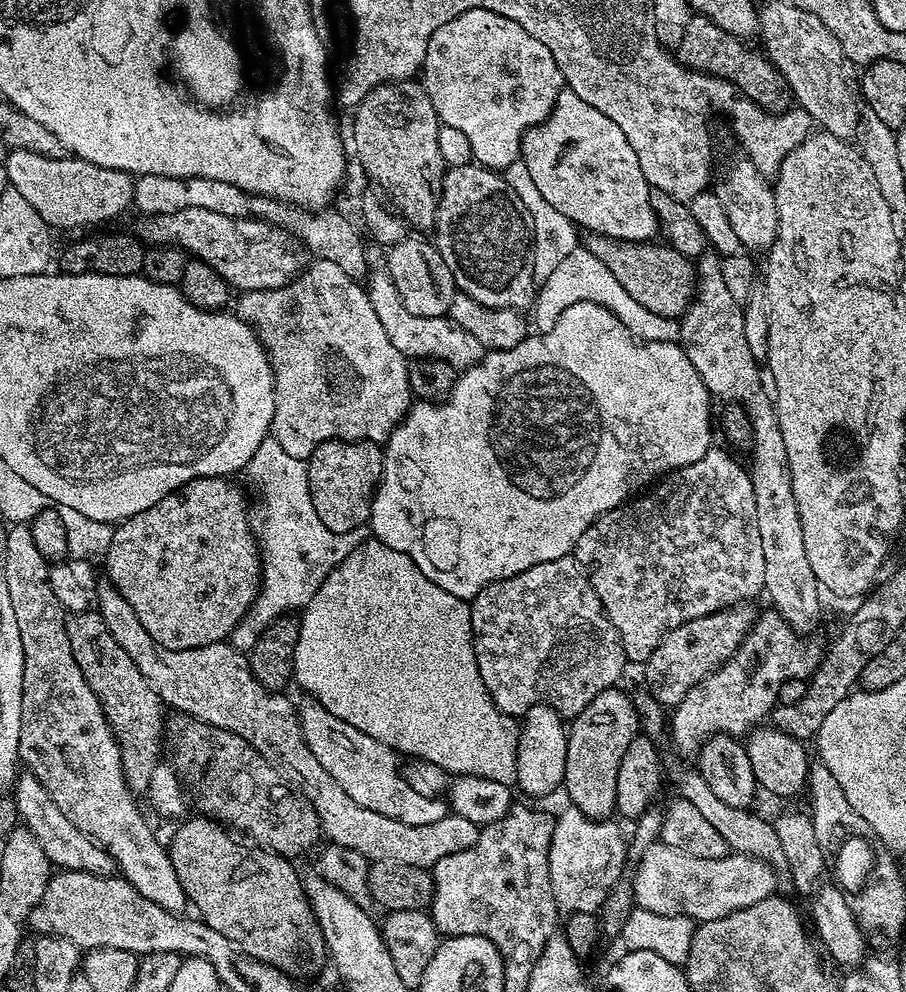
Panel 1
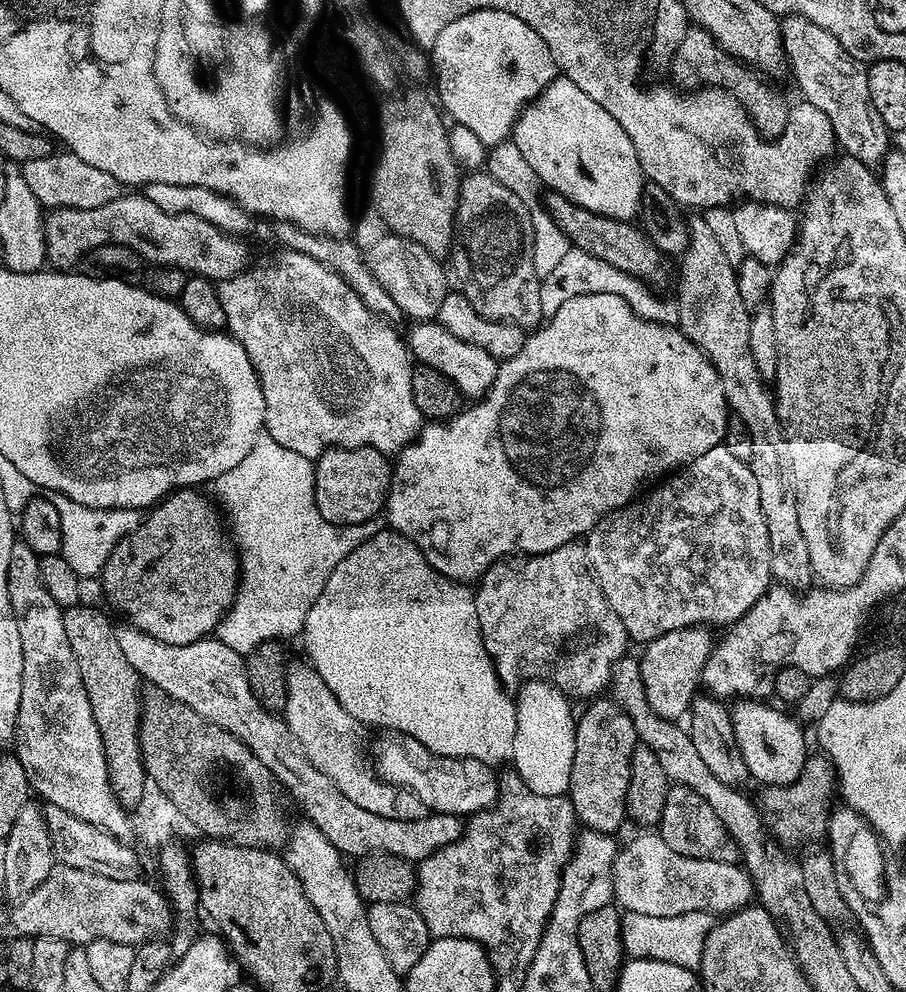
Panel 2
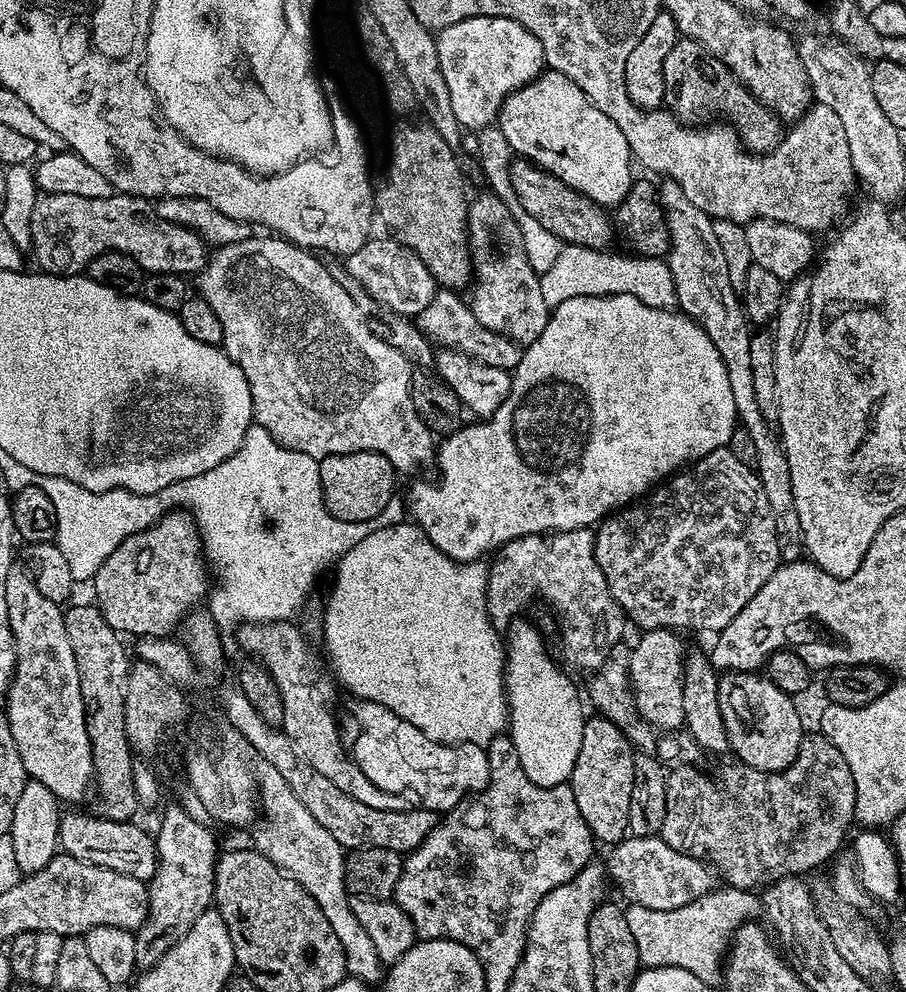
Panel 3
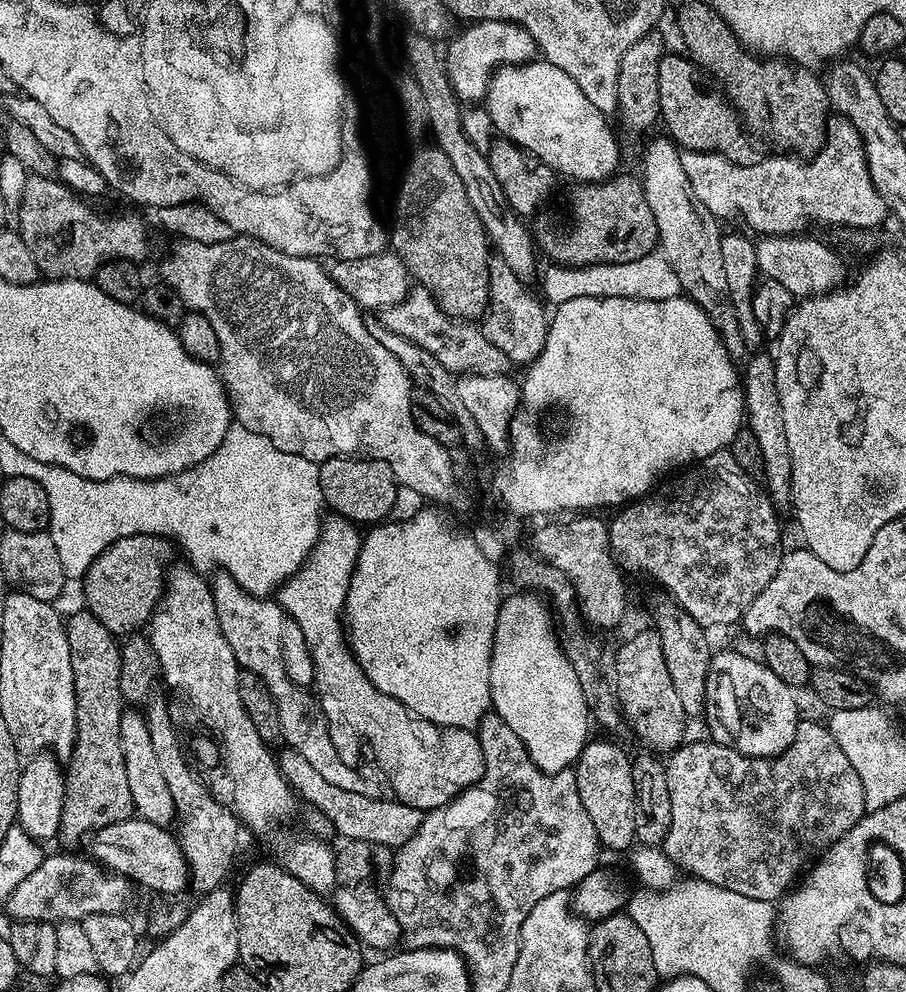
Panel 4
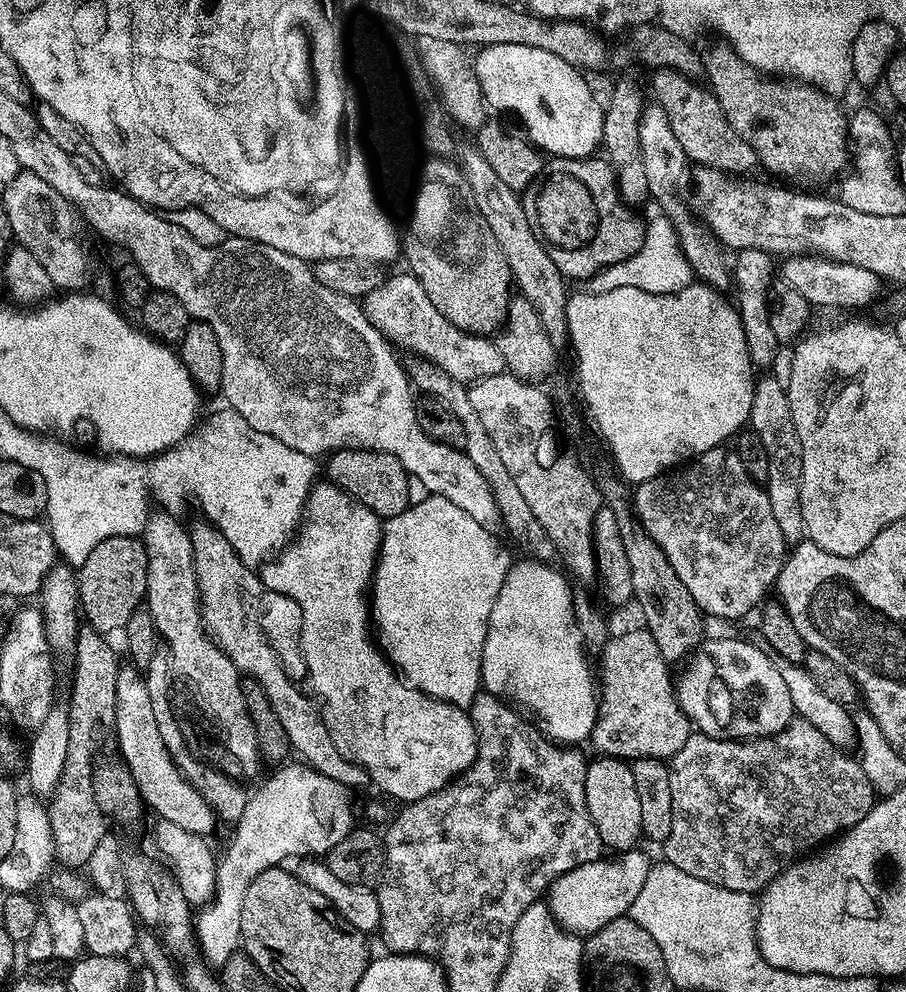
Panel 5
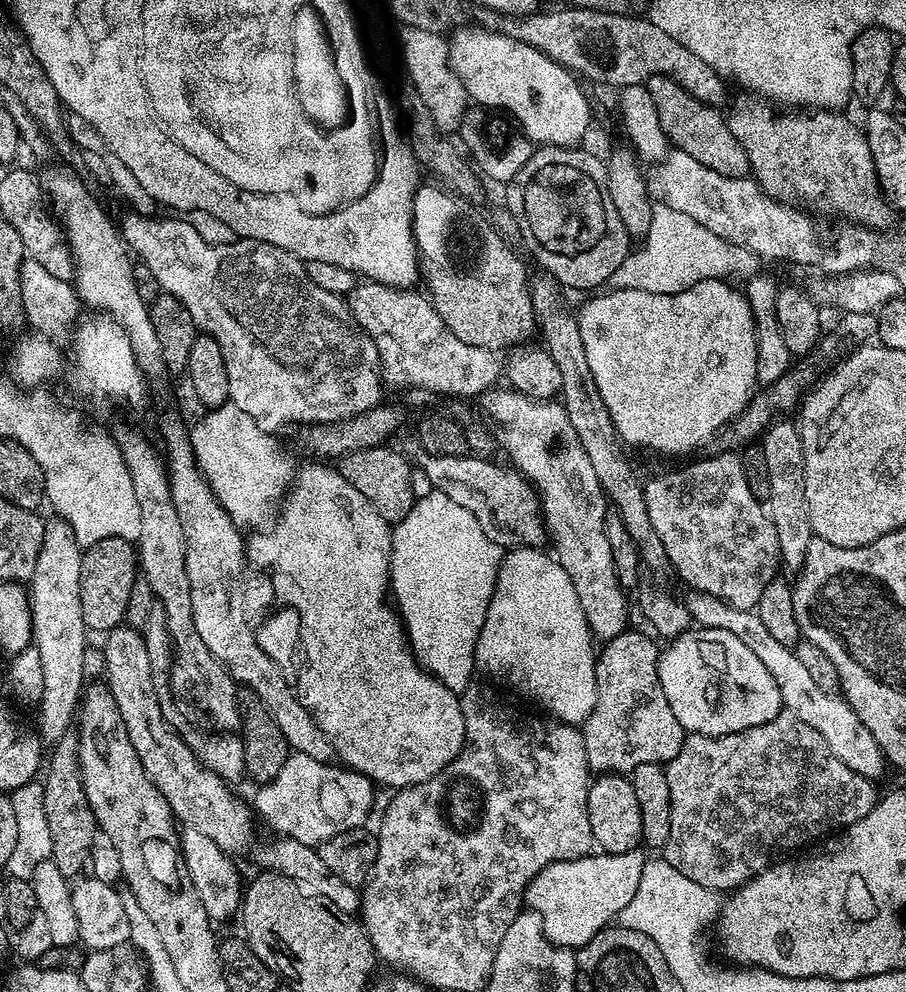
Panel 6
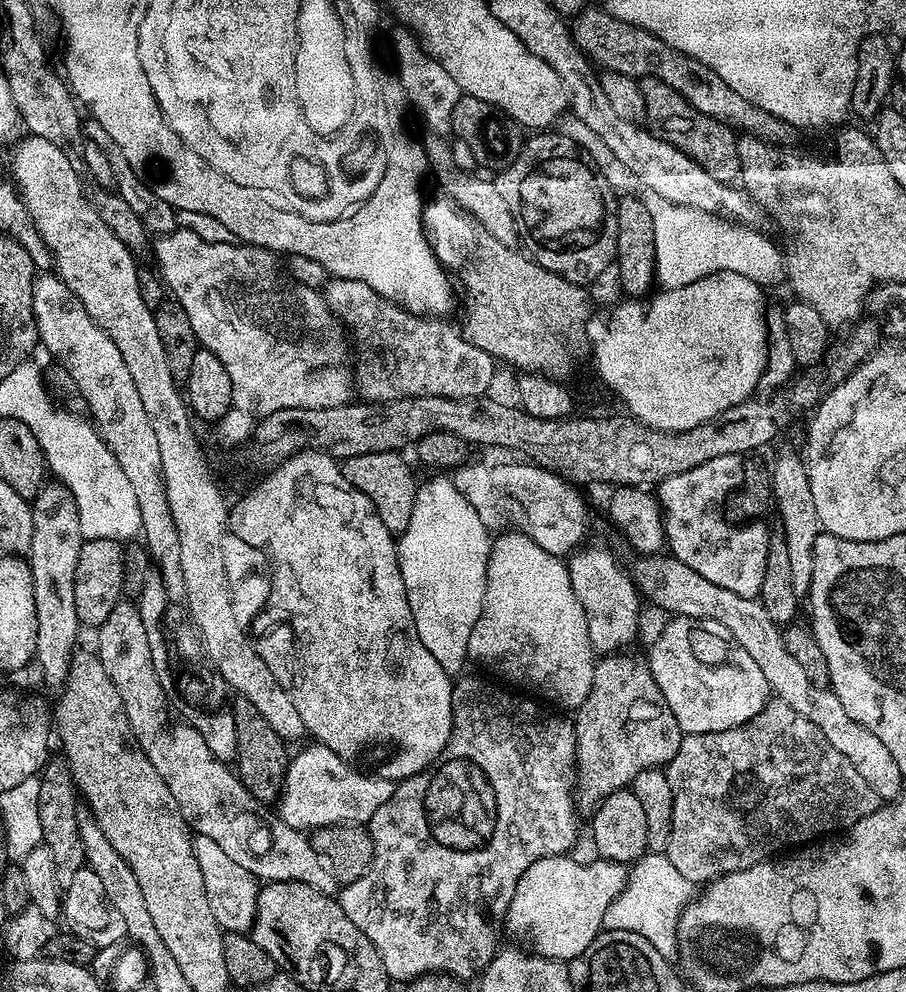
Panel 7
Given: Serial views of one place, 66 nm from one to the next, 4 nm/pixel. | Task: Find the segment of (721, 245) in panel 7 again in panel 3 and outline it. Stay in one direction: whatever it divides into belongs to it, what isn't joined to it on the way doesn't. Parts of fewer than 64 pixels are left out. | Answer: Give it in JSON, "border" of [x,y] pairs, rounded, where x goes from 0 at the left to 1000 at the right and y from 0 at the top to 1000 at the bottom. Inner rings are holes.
{"border":[[[592,228],[588,234],[582,235],[578,247],[581,248],[581,260],[585,268],[595,276],[598,288],[598,304],[603,304],[605,311],[615,310],[625,300],[638,300],[639,298],[681,298],[682,296],[695,296],[719,310],[742,310],[746,306],[746,293],[744,292],[744,280],[740,276],[736,265],[723,258],[708,258],[705,256],[692,256],[693,258],[679,258],[675,252],[660,250],[643,250],[637,246],[628,246],[620,249],[620,243],[607,236],[607,232]]]}

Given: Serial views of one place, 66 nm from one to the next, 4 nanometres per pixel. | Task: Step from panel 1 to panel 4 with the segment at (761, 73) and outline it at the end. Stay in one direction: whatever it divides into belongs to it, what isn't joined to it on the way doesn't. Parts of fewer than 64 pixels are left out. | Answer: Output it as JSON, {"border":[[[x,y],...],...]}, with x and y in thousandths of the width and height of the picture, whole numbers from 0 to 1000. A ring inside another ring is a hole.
{"border":[[[734,54],[728,59],[726,99],[728,121],[737,128],[736,136],[752,150],[760,153],[796,153],[811,165],[834,165],[841,160],[841,153],[834,150],[836,142],[823,132],[812,110],[804,104],[802,97],[786,78],[758,55]]]}

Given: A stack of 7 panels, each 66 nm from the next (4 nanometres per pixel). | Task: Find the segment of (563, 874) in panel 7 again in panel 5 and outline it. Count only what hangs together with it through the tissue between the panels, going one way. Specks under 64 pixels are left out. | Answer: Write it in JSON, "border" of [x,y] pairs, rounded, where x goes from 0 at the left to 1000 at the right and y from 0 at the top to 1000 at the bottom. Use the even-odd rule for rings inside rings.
{"border":[[[694,857],[683,860],[680,867],[663,865],[656,869],[647,869],[625,882],[609,888],[603,900],[603,910],[609,924],[618,930],[619,935],[634,940],[641,946],[664,938],[673,929],[692,924],[698,918],[700,905],[709,898],[713,889],[713,881],[717,874],[717,866],[708,857]]]}

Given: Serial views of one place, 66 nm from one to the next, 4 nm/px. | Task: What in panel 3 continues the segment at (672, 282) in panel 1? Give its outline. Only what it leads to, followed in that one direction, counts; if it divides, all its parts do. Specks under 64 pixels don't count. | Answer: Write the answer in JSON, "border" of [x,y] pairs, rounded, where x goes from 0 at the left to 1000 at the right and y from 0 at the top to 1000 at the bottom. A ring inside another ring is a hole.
{"border":[[[577,159],[566,160],[563,167],[563,179],[570,193],[570,202],[574,210],[583,218],[592,221],[595,229],[607,232],[607,236],[615,238],[624,247],[637,246],[643,250],[670,251],[678,238],[678,224],[671,220],[663,207],[651,200],[641,198],[625,183],[620,183],[603,170]]]}

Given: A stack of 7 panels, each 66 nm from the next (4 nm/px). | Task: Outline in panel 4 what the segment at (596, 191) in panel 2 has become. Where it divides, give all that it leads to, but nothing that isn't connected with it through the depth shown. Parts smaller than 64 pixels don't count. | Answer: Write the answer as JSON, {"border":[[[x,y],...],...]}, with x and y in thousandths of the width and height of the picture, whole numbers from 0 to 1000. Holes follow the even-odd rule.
{"border":[[[588,58],[582,65],[558,65],[547,70],[539,84],[536,108],[544,130],[555,140],[567,142],[584,157],[593,157],[619,178],[632,177],[640,181],[636,183],[666,183],[683,170],[680,168],[684,165],[684,145],[674,127],[667,122],[670,121],[668,114],[662,113],[642,91],[638,91],[638,83],[634,83],[625,71],[616,71],[616,67],[599,58]]]}

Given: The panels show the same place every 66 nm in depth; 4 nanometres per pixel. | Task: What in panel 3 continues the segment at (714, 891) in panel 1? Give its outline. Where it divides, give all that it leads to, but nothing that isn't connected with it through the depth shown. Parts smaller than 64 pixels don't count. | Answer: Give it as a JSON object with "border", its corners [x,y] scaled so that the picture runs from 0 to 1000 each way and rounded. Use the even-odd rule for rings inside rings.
{"border":[[[694,842],[672,859],[674,861],[669,866],[670,882],[674,888],[678,887],[692,910],[722,917],[748,916],[749,913],[759,912],[766,905],[787,898],[789,894],[790,883],[781,872],[744,857],[727,842]]]}

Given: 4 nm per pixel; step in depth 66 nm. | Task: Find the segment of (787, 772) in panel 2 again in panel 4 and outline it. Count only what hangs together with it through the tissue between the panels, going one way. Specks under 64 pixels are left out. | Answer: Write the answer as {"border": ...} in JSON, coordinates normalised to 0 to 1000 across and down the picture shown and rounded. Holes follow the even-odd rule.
{"border":[[[791,656],[786,662],[779,679],[779,700],[777,701],[776,725],[781,726],[785,745],[792,750],[802,750],[825,762],[862,762],[876,748],[879,732],[883,729],[884,719],[879,719],[880,700],[868,688],[863,688],[853,675],[838,664],[829,665],[817,657]]]}

